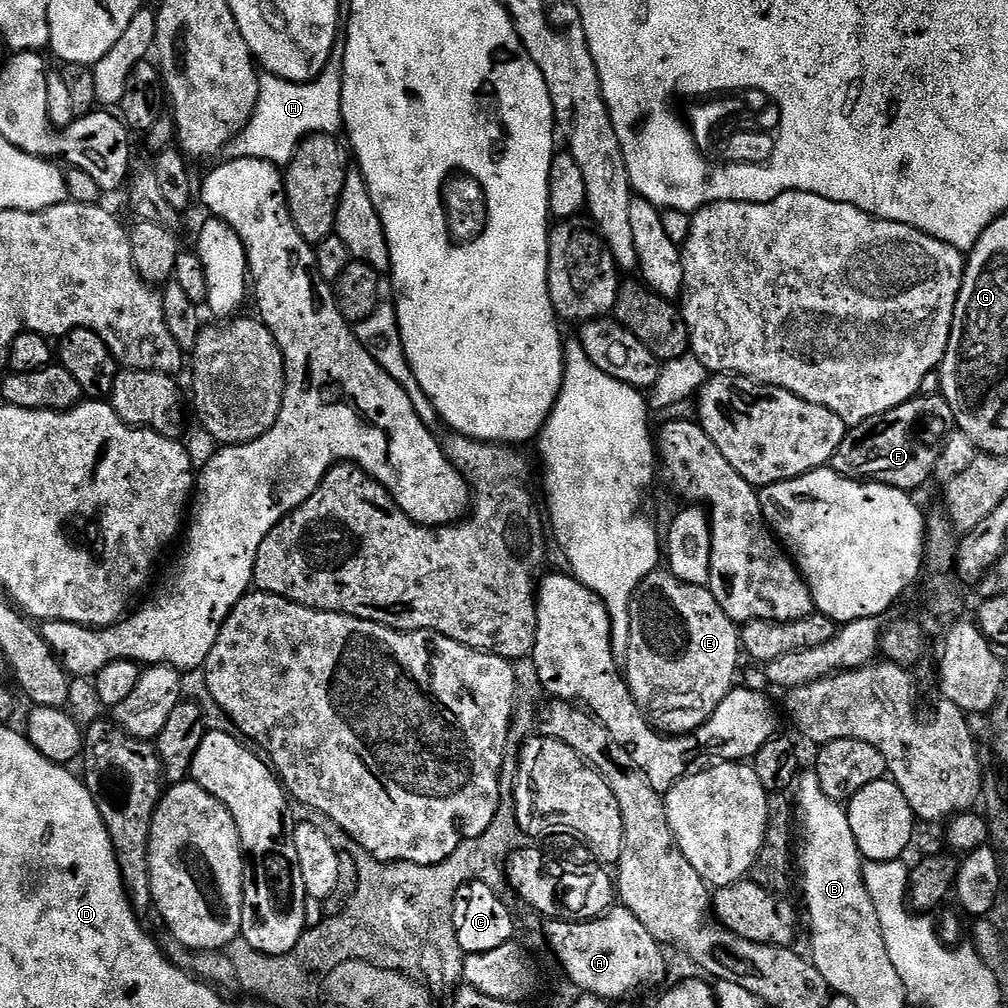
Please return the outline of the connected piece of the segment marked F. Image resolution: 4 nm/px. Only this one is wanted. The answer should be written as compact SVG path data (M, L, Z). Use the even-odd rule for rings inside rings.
M917 394L886 414L849 427L830 466L853 480L885 484L911 493L934 476L936 458L950 432L952 411L939 394Z

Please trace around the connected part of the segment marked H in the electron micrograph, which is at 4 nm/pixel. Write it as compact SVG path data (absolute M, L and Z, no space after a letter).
M333 49L324 73L307 84L295 84L271 74L261 75L256 109L248 119L248 125L228 145L227 155L232 158L258 158L277 166L286 166L305 136L337 135L344 123L341 110L343 58L343 49Z

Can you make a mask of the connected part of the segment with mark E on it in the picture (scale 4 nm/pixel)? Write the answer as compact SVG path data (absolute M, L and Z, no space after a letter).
M667 570L651 572L637 586L632 595L628 613L630 614L630 642L628 643L628 659L626 661L626 679L628 689L632 691L632 696L635 698L637 706L643 710L644 717L650 721L652 727L665 734L687 734L689 732L695 732L697 728L702 727L708 721L710 714L714 714L718 702L722 702L722 698L726 698L726 694L732 691L734 685L737 683L736 663L742 660L740 634L737 625L722 610L722 606L718 606L714 594L707 587L682 582Z

